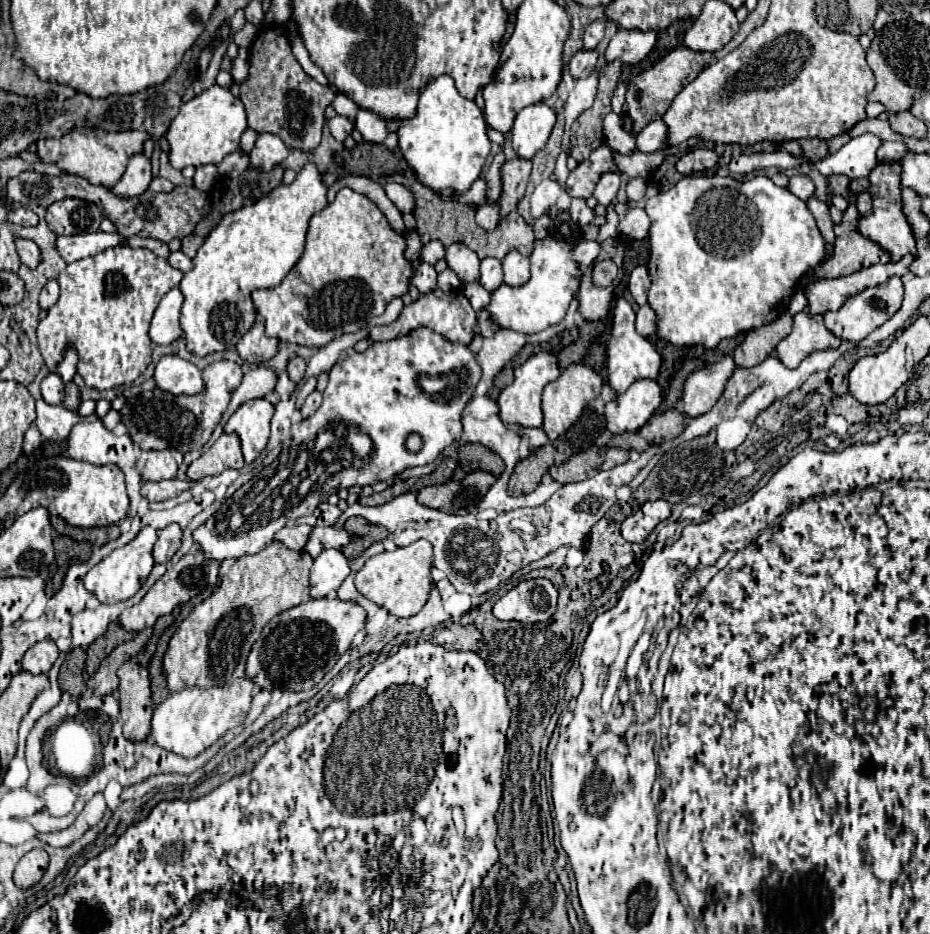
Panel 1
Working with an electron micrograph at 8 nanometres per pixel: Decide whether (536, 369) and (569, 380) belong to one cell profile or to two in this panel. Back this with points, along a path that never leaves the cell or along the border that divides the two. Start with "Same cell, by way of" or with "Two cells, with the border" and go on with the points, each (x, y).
Two cells, with the border (541, 428), (543, 427), (541, 398), (544, 389), (548, 383), (555, 381), (561, 375), (561, 372)

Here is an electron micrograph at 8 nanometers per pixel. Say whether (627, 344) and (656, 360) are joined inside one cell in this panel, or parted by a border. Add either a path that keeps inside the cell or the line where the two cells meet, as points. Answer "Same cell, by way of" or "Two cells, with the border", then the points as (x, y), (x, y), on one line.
Same cell, by way of (641, 358)

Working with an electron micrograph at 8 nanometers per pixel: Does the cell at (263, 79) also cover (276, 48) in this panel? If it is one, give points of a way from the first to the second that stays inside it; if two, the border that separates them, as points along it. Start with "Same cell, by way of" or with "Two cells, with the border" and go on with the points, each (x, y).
Same cell, by way of (263, 62)

